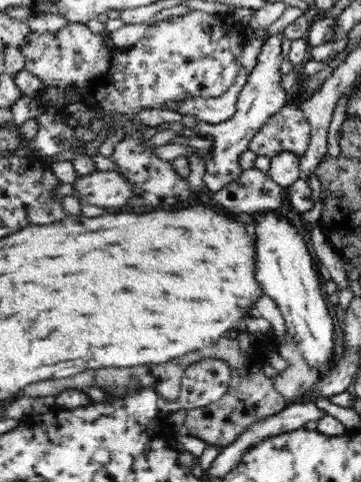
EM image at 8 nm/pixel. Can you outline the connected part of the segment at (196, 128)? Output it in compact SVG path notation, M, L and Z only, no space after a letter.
M283 31L268 35L260 47L256 57L256 63L252 67L247 82L239 93L236 102L236 111L228 121L216 123L216 125L204 123L204 121L195 121L192 129L193 134L212 140L214 147L213 156L207 160L203 183L212 192L218 189L224 189L228 183L232 183L240 173L242 168L238 163L240 155L249 149L250 140L258 133L258 130L269 117L272 117L277 111L280 111L288 101L289 91L284 89L281 84L281 65L284 61L282 55L282 41L285 35Z

